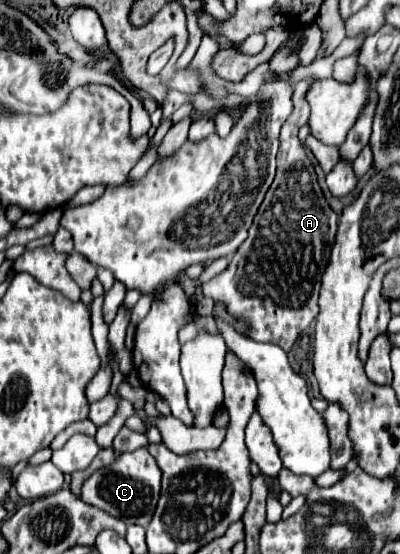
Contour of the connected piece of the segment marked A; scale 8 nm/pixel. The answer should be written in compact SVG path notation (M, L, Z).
M300 80L294 88L294 98L292 98L294 110L288 116L288 120L284 122L282 132L280 132L278 172L256 214L256 222L250 226L244 246L236 250L232 262L228 264L228 268L222 274L218 274L216 278L212 278L210 282L202 286L204 294L222 302L230 316L234 316L236 320L244 320L248 324L248 332L246 332L248 338L256 342L278 344L286 354L292 352L300 334L308 330L308 326L312 324L312 320L318 314L316 300L318 300L318 290L320 290L320 276L328 264L330 250L332 250L334 236L336 236L336 222L338 222L338 214L328 206L318 186L314 166L304 146L298 140L298 130L308 122L308 116L310 116L310 106L306 102L306 92L310 84L312 84L310 80Z

